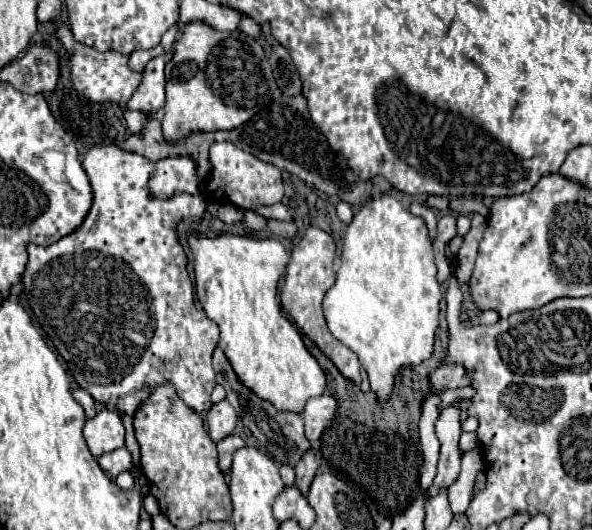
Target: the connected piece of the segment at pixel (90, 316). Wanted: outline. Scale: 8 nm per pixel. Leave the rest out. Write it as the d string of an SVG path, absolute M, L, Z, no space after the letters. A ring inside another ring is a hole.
M117 144L91 148L85 154L83 168L91 180L93 206L81 228L51 246L31 244L27 248L29 264L23 284L41 328L65 358L77 384L105 408L133 416L155 386L171 382L189 408L195 412L209 410L209 396L215 388L211 354L219 342L219 326L203 310L195 310L187 256L173 230L183 218L201 218L207 208L205 200L189 194L171 200L149 198L147 180L153 172L153 162L121 150ZM121 262L131 268L121 268Z

